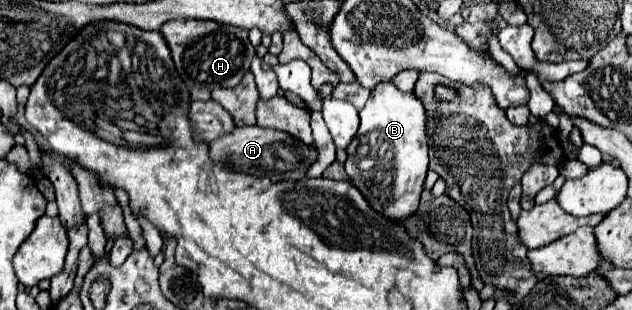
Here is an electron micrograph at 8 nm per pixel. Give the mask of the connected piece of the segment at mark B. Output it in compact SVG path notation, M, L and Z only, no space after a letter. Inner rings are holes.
M381 81L371 91L371 97L359 111L359 117L361 127L353 143L347 147L349 157L345 161L345 171L375 211L389 219L405 221L405 217L417 211L427 175L427 111L413 91L401 93L401 89L393 87L391 81Z

